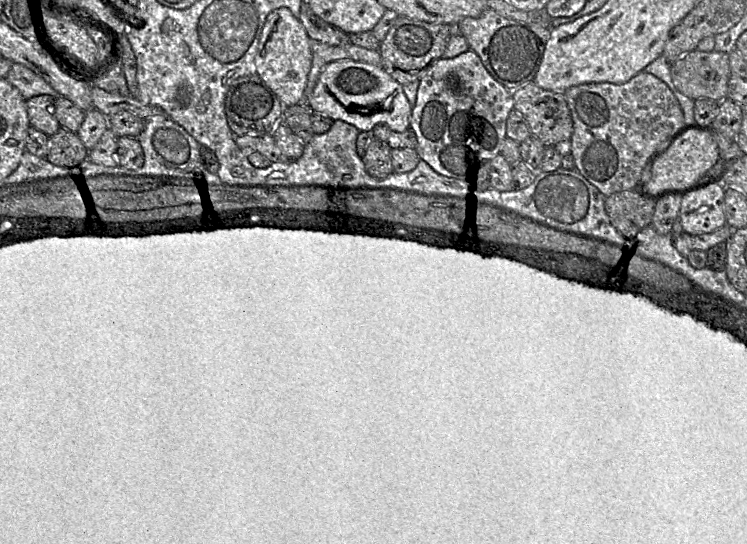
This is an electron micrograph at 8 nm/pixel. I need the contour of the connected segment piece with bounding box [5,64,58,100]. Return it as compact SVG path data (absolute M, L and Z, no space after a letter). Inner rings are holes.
M12 64L5 79L19 90L25 100L38 95L58 96L48 82L21 64Z

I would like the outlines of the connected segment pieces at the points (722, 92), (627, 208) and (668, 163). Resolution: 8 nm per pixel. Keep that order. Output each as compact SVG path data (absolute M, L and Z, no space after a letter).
M695 49L671 62L670 66L675 87L688 98L715 101L727 98L731 76L729 54Z
M634 190L613 193L605 199L606 212L614 227L631 236L652 225L655 203Z
M690 130L679 137L668 150L654 158L645 175L640 178L638 189L649 195L685 189L700 174L714 165L716 157L717 148L712 137L703 131Z

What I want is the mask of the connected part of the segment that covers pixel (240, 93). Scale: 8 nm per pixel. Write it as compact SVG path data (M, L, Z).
M257 73L236 79L225 98L228 125L235 137L272 134L275 127L282 122L284 109L283 103Z

